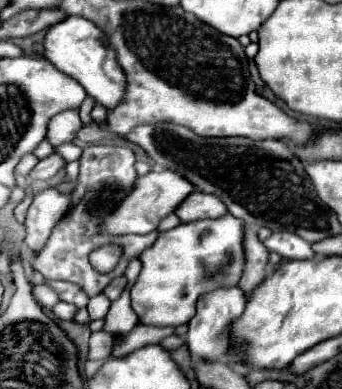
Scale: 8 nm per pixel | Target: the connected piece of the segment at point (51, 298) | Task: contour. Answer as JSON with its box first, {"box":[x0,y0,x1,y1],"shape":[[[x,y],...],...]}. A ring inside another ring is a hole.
{"box":[32,284,60,309],"shape":[[[46,284],[33,285],[32,293],[35,300],[43,308],[51,309],[60,301],[59,295]]]}

